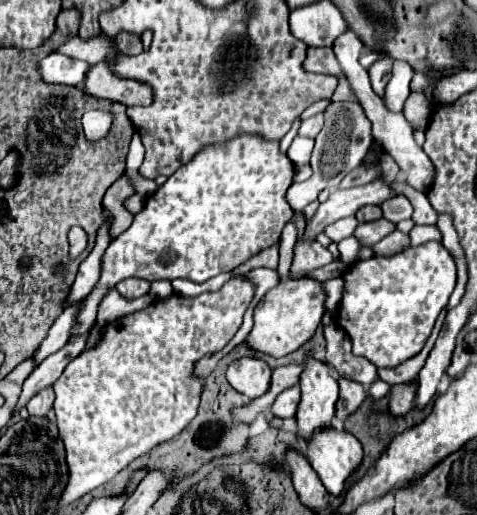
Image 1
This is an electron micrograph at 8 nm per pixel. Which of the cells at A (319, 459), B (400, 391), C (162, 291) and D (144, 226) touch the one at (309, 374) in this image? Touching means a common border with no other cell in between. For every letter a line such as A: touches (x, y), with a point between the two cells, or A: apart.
A: touches (316, 430)
B: apart
C: apart
D: apart

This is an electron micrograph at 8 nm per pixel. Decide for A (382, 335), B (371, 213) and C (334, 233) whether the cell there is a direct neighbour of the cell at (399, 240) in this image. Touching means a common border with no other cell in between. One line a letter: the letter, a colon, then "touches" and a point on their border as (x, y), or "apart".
A: touches (394, 254)
B: apart
C: apart

